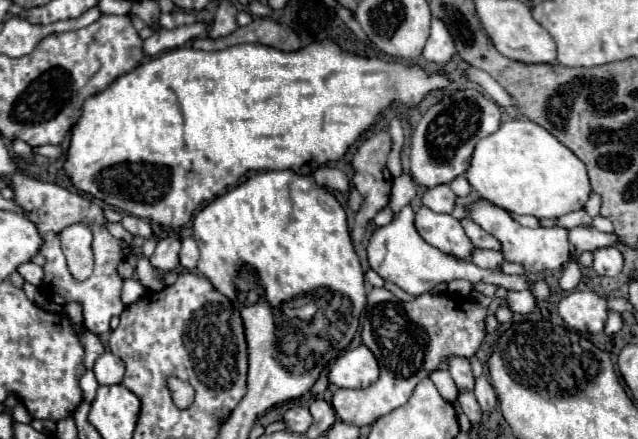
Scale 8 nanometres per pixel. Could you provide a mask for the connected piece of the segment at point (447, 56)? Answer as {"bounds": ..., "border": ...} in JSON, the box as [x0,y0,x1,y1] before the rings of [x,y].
{"bounds":[423,18,455,64],"border":[[[433,18],[431,22],[431,36],[423,48],[423,58],[427,62],[435,62],[435,64],[445,64],[451,60],[451,56],[455,54],[455,44],[447,32],[447,26]]]}

